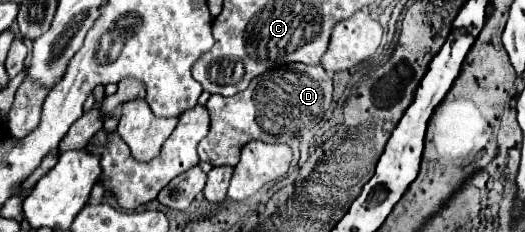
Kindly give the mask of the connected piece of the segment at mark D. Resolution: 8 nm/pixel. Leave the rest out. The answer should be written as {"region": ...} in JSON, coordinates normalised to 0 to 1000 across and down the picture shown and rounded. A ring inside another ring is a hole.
{"region":[[[539,276],[478,345],[478,362],[440,414],[425,422],[406,405],[394,440],[402,500],[398,578],[379,612],[379,681],[402,716],[448,716],[459,638],[478,603],[547,612],[611,526],[615,483],[630,457],[634,353],[611,284],[589,276]]]}

